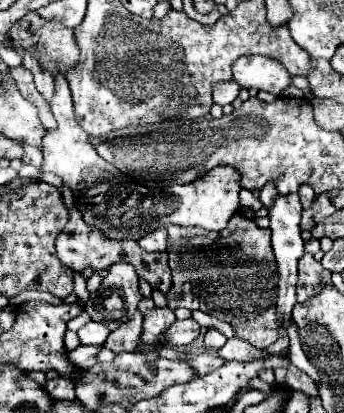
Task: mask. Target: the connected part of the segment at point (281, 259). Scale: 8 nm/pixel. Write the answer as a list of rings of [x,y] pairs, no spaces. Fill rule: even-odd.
[[[296,193],[290,195],[278,195],[272,203],[270,211],[270,231],[272,231],[272,249],[276,255],[276,265],[278,265],[278,275],[280,275],[280,283],[278,283],[278,315],[286,315],[290,319],[292,315],[292,307],[296,305],[296,273],[298,273],[298,259],[304,255],[304,241],[300,237],[300,213],[302,213],[302,205],[300,205],[300,197]]]

